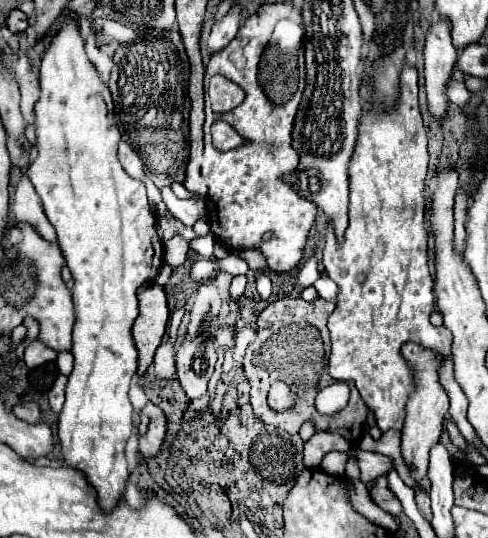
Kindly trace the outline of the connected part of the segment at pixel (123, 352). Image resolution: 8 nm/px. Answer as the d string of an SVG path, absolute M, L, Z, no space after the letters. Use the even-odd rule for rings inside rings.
M74 21L62 25L58 37L50 43L42 57L40 67L40 99L34 107L36 111L36 149L42 145L40 155L30 161L26 171L28 179L36 187L42 199L46 217L58 233L60 251L64 255L66 267L72 273L72 299L74 299L74 333L72 333L72 355L74 371L66 385L66 403L60 413L58 439L62 445L64 465L80 469L88 483L98 491L98 503L104 511L110 511L124 495L128 481L126 465L126 441L132 433L132 403L128 399L130 379L138 369L138 351L132 339L132 323L138 315L136 291L146 281L152 281L164 259L164 245L156 233L156 215L152 213L146 187L142 181L132 179L120 165L116 157L116 147L120 133L108 117L108 107L104 103L104 93L110 89L100 81L98 71L90 63L84 51L84 41L80 37Z

